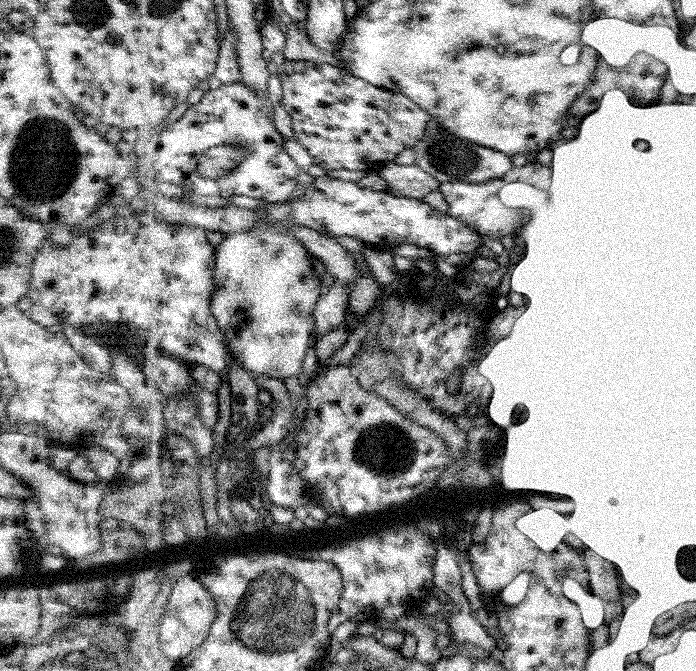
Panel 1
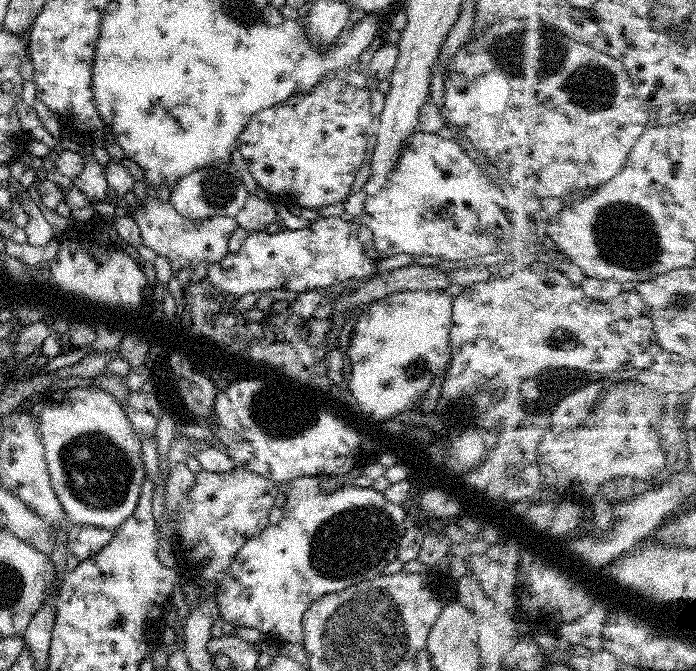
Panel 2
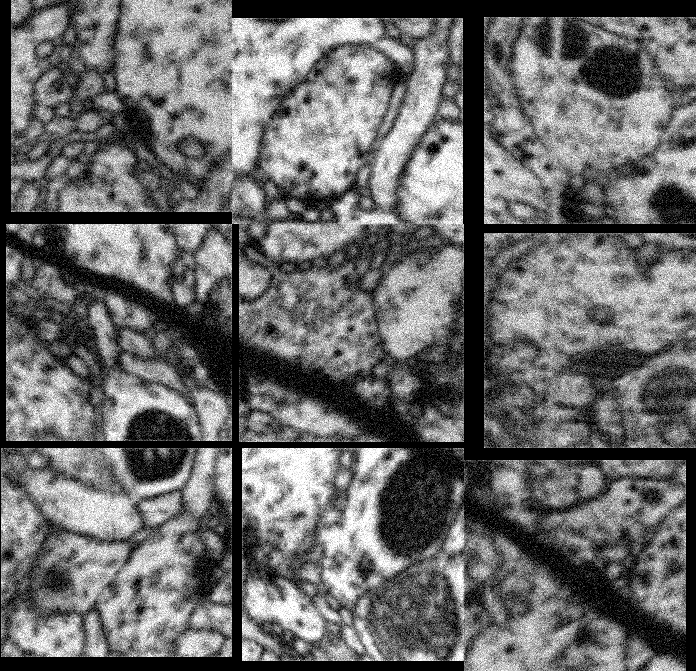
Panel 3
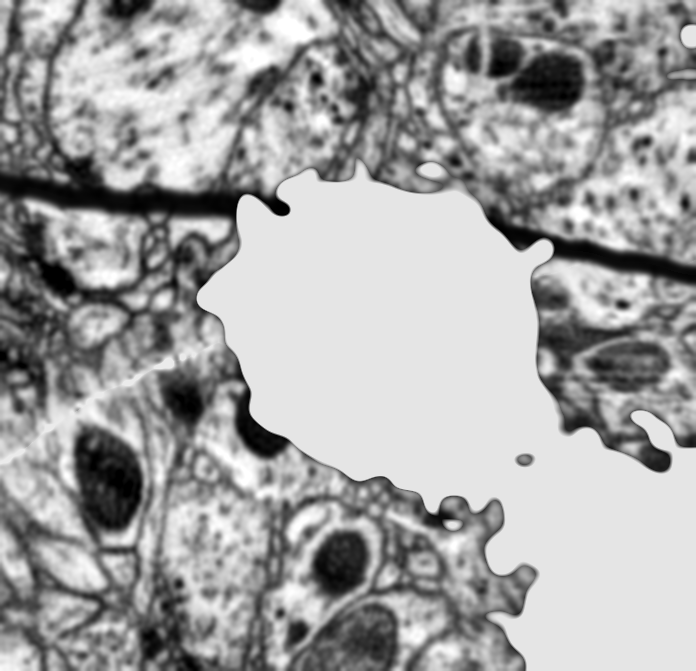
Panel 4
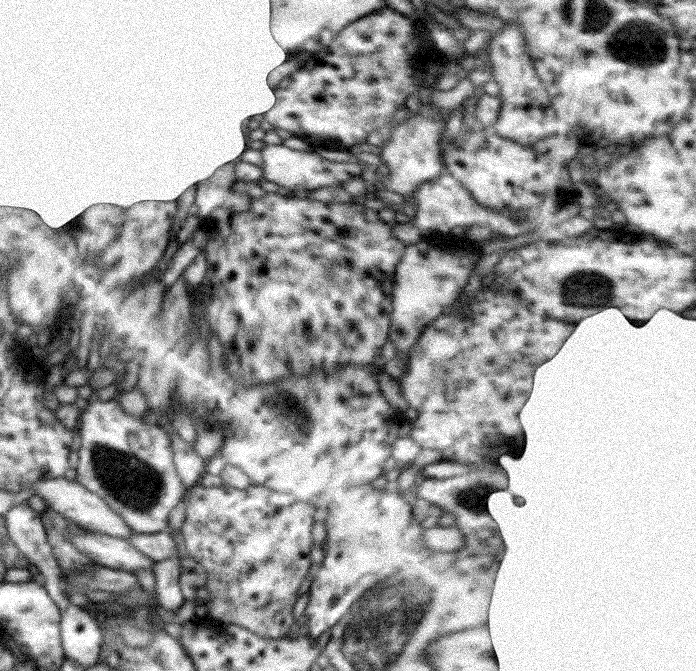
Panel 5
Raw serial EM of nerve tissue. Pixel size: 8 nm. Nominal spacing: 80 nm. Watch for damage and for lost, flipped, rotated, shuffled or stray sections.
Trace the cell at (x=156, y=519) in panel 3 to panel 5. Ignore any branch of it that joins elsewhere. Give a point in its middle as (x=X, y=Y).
(x=156, y=547)

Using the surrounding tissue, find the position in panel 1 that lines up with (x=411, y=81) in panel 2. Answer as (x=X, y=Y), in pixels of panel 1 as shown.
(x=240, y=41)

